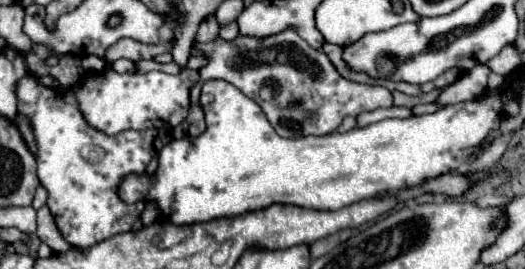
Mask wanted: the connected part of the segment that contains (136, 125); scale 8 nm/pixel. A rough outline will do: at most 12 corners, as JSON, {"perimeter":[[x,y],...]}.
{"perimeter":[[197,71],[85,76],[77,101],[103,133],[189,113]]}

